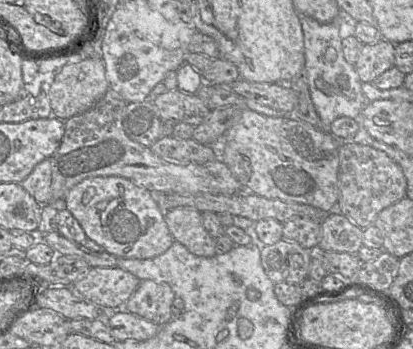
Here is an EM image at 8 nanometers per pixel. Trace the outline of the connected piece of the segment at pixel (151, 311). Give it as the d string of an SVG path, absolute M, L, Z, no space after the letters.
M142 280L125 307L134 315L163 326L173 318L171 306L175 297L168 284Z

